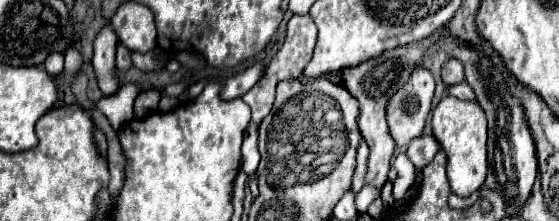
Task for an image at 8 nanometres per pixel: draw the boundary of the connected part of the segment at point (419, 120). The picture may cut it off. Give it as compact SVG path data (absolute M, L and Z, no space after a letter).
M416 68L410 74L408 84L390 98L386 120L390 134L398 146L406 146L412 138L418 138L422 134L430 112L432 96L434 78L430 70Z

